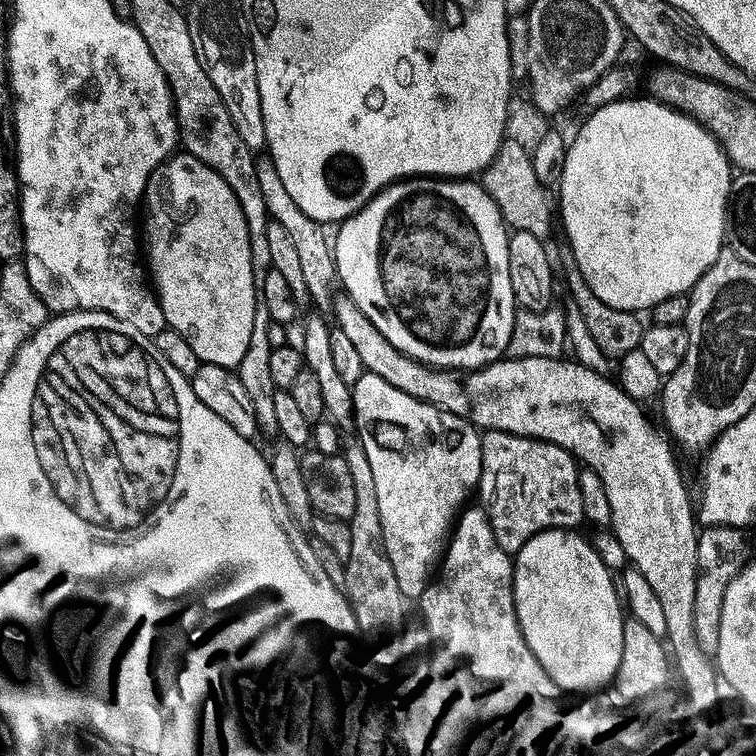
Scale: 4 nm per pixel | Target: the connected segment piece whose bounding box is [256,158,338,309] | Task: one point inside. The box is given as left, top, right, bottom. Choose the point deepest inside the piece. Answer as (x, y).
(315, 251)

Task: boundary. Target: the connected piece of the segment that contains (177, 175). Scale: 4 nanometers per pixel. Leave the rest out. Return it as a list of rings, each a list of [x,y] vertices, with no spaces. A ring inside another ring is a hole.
[[[176,154],[158,170],[154,170],[154,174],[148,183],[146,208],[147,204],[148,225],[145,228],[143,225],[142,228],[142,236],[146,241],[146,264],[150,269],[150,276],[154,281],[154,288],[158,293],[158,299],[164,311],[168,328],[190,344],[190,350],[194,350],[194,354],[198,354],[201,364],[213,364],[214,366],[222,366],[223,368],[231,368],[233,370],[239,369],[242,358],[246,358],[246,350],[250,348],[250,337],[254,334],[258,290],[254,286],[254,264],[252,262],[252,251],[250,250],[250,230],[246,226],[246,214],[242,214],[242,206],[238,202],[234,190],[230,190],[230,186],[226,186],[224,179],[214,170],[210,170],[210,166],[206,166],[198,158],[187,154]]]

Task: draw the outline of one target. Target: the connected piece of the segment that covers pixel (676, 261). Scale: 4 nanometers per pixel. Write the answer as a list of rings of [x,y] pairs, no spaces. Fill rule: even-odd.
[[[627,98],[617,104],[606,105],[604,108],[595,109],[595,111],[591,113],[592,117],[581,126],[580,133],[576,136],[576,141],[574,139],[571,141],[568,149],[568,157],[566,158],[565,170],[558,185],[558,192],[560,192],[560,206],[558,202],[558,212],[561,217],[564,215],[564,228],[568,231],[567,243],[570,245],[572,254],[580,267],[582,278],[589,284],[590,290],[592,290],[597,298],[601,299],[606,306],[613,307],[614,310],[643,314],[642,312],[645,311],[645,313],[647,313],[649,310],[658,306],[659,303],[665,302],[668,298],[689,295],[692,289],[695,288],[696,283],[710,270],[710,266],[714,266],[714,262],[720,257],[721,252],[725,251],[726,229],[728,226],[728,202],[732,199],[734,169],[731,162],[728,161],[728,156],[724,152],[724,147],[722,147],[699,122],[691,120],[689,116],[685,116],[683,112],[676,111],[675,108],[670,108],[668,105],[660,103],[659,100],[653,100],[651,98],[645,98],[645,100],[636,99],[637,98]]]

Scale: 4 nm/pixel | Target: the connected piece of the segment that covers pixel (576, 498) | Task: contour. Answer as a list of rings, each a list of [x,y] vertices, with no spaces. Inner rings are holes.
[[[484,432],[482,436],[482,478],[478,489],[478,500],[484,513],[488,515],[490,526],[494,530],[494,538],[502,550],[515,554],[543,532],[557,530],[576,530],[579,524],[585,523],[582,506],[582,490],[580,489],[581,465],[576,457],[566,450],[541,440],[531,440],[525,436],[515,436],[505,432]]]

